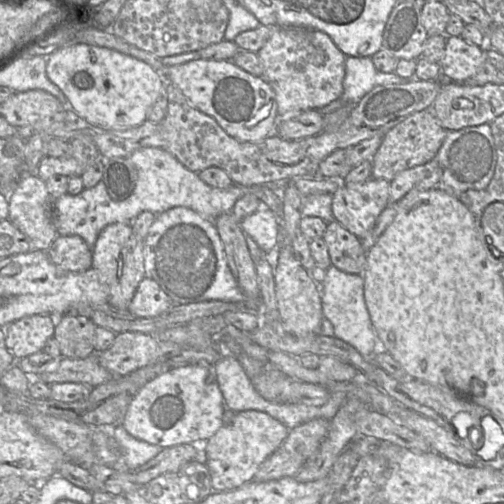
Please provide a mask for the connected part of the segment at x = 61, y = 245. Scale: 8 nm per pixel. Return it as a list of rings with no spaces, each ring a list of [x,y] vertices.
[[[58,234],[47,252],[51,261],[63,271],[84,272],[93,265],[92,249],[78,235]]]

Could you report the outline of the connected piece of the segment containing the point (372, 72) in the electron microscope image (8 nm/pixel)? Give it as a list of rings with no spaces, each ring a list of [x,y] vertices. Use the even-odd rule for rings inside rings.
[[[347,56],[341,96],[323,108],[314,110],[326,115],[346,104],[357,104],[375,86],[405,83],[408,80],[395,72],[383,73],[377,70],[371,57]]]

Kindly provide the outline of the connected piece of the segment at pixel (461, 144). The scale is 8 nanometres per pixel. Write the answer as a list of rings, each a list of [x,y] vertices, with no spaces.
[[[490,123],[447,131],[444,141],[433,159],[438,161],[442,169],[441,182],[436,185],[436,188],[451,192],[456,196],[469,189],[485,189],[496,166],[496,151]]]

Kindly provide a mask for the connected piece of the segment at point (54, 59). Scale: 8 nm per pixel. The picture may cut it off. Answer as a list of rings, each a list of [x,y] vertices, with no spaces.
[[[84,43],[66,44],[58,48],[57,50],[55,50],[53,53],[51,53],[47,60],[46,74],[47,74],[47,77],[55,85],[57,85],[60,88],[60,90],[65,94],[65,96],[68,98],[68,100],[74,107],[75,112],[80,117],[84,118],[85,120],[87,120],[88,122],[96,126],[102,127],[107,130],[123,131],[123,130],[127,130],[127,129],[139,126],[145,120],[147,120],[147,115],[150,109],[155,104],[155,102],[160,98],[160,96],[165,93],[164,82],[162,81],[159,74],[147,63],[113,49],[90,45],[90,44],[84,44]]]

